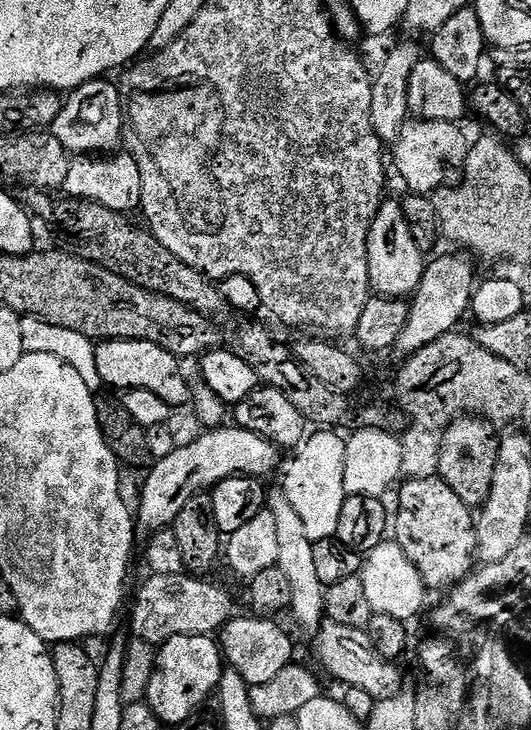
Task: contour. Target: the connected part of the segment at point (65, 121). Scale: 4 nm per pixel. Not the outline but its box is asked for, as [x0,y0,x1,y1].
[50,78,126,154]

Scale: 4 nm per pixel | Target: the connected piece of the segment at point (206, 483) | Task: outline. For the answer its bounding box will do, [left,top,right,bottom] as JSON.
[139,426,276,526]

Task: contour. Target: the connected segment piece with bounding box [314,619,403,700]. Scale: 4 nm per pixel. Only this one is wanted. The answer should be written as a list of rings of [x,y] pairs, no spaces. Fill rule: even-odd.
[[[325,619],[314,648],[323,668],[341,685],[358,687],[370,694],[375,700],[384,699],[401,689],[402,678],[399,670],[391,661],[378,654],[365,629],[342,626],[341,623]]]

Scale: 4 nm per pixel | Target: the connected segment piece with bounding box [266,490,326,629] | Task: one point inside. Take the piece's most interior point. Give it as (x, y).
(295, 554)

